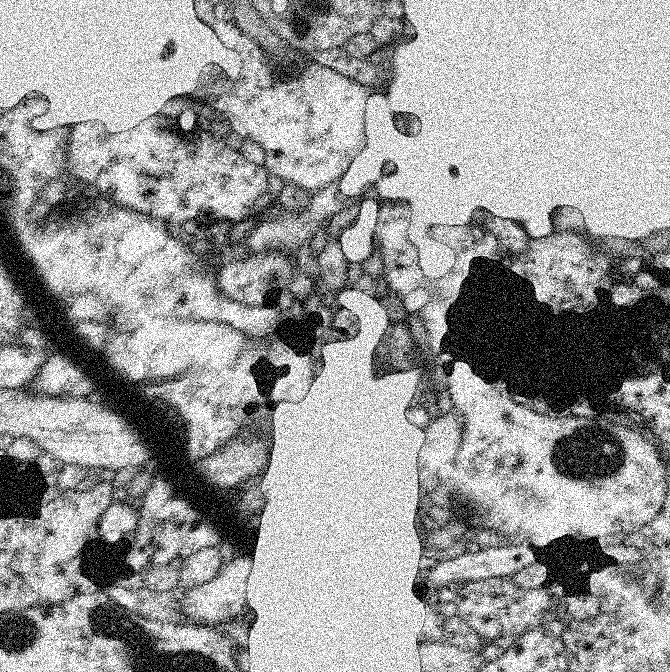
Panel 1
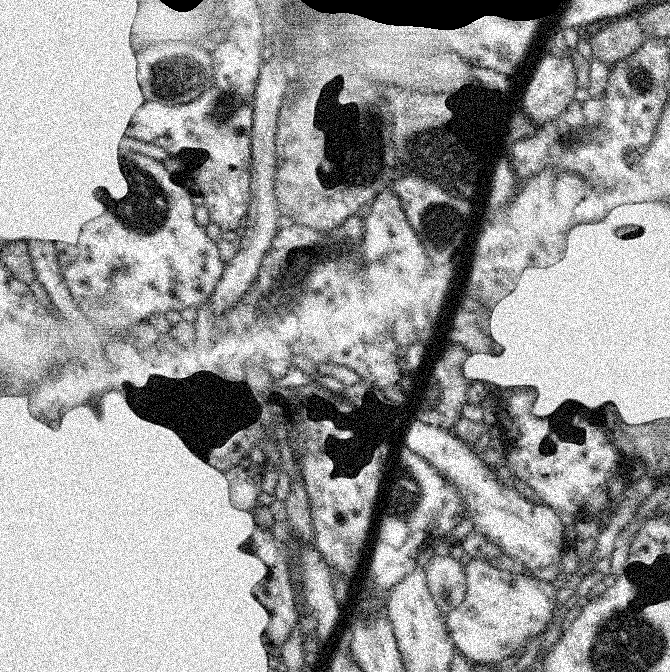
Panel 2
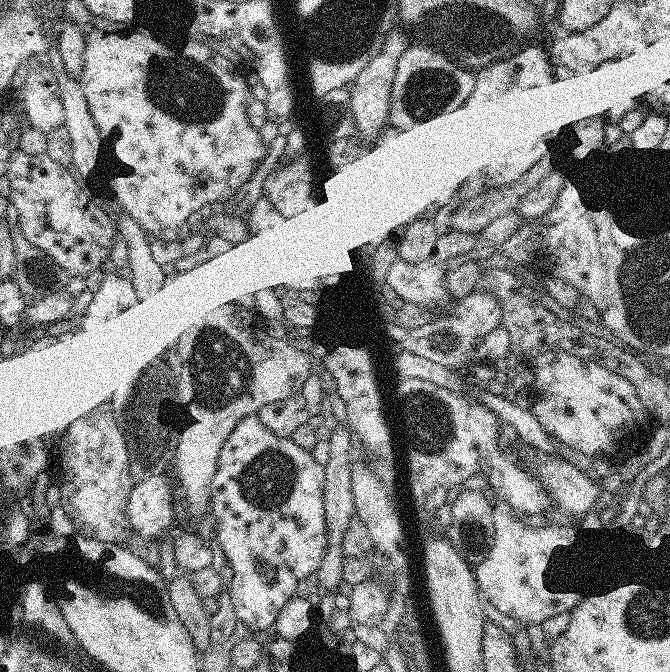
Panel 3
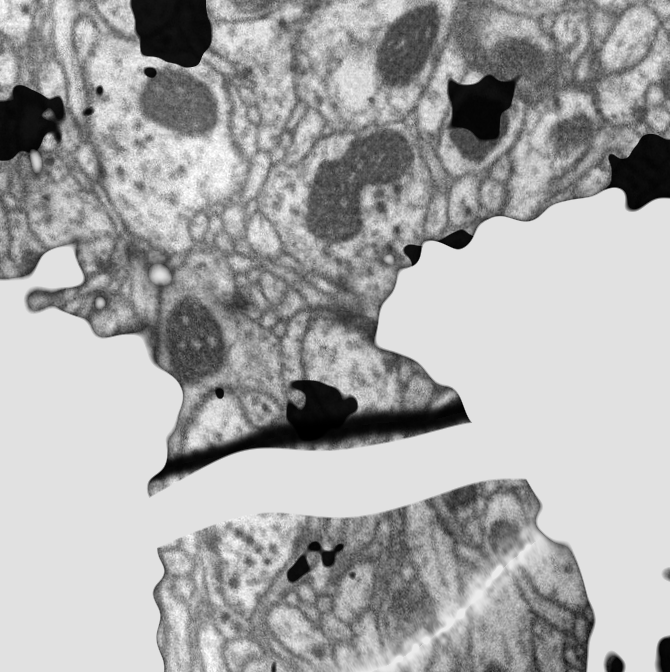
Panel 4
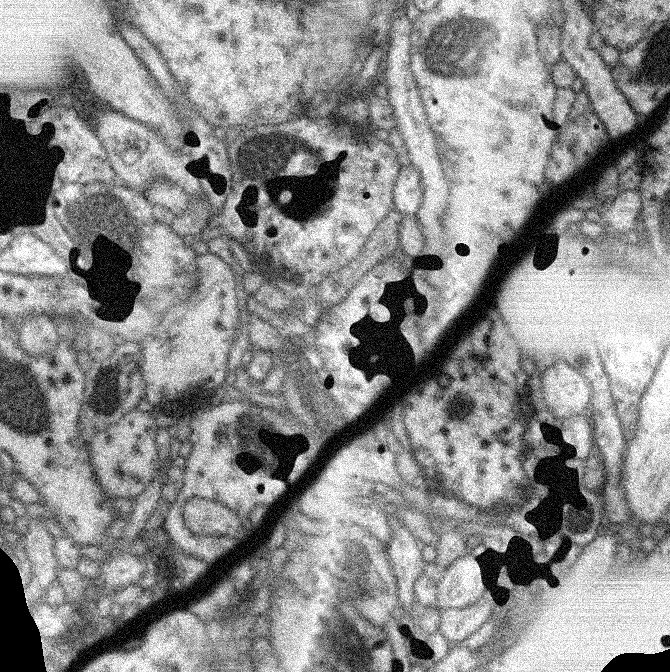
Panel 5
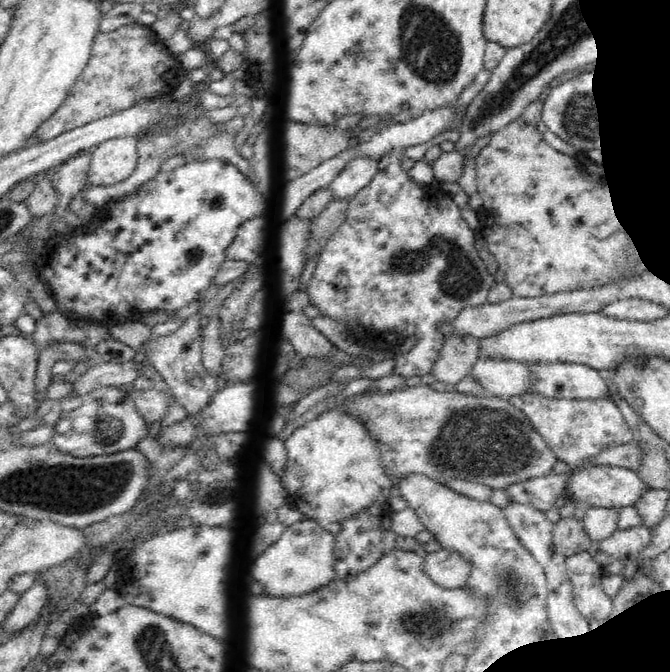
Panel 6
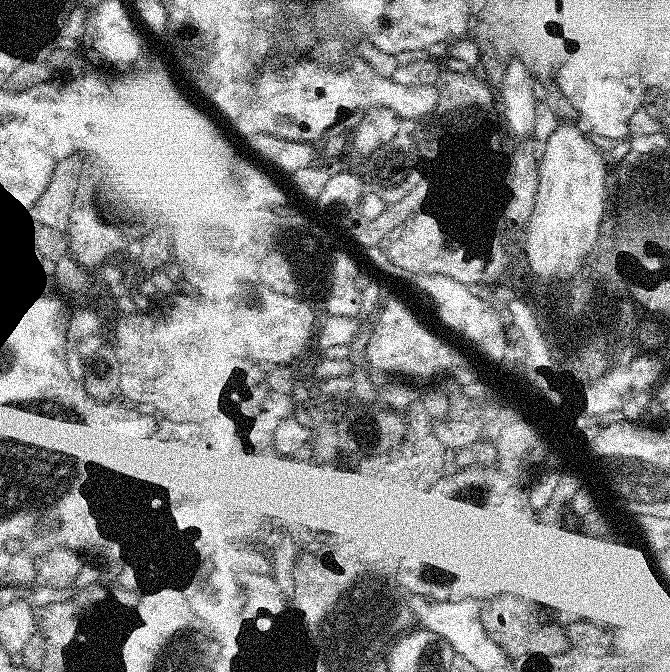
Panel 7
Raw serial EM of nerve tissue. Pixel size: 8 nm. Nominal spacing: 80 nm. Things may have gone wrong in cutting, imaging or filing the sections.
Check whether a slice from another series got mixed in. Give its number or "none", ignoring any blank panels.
7

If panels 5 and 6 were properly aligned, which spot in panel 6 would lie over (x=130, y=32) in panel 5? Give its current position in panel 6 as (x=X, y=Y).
(x=639, y=307)

